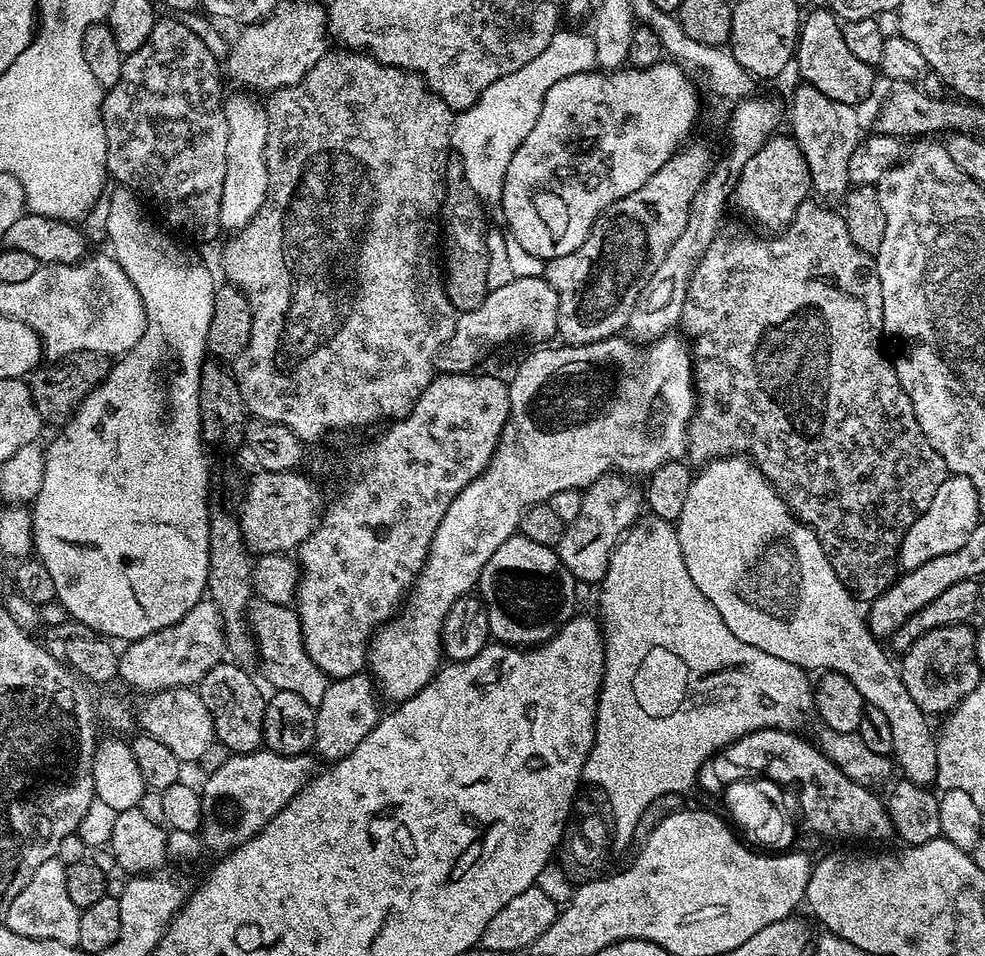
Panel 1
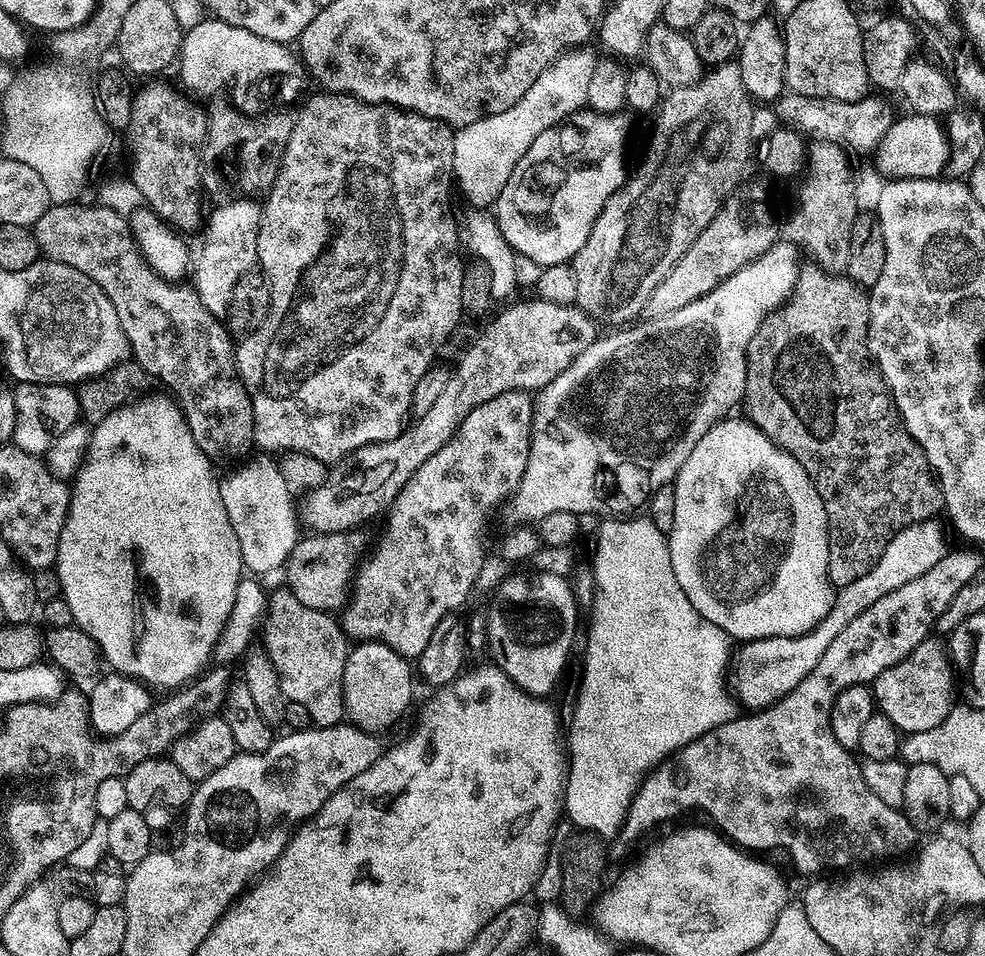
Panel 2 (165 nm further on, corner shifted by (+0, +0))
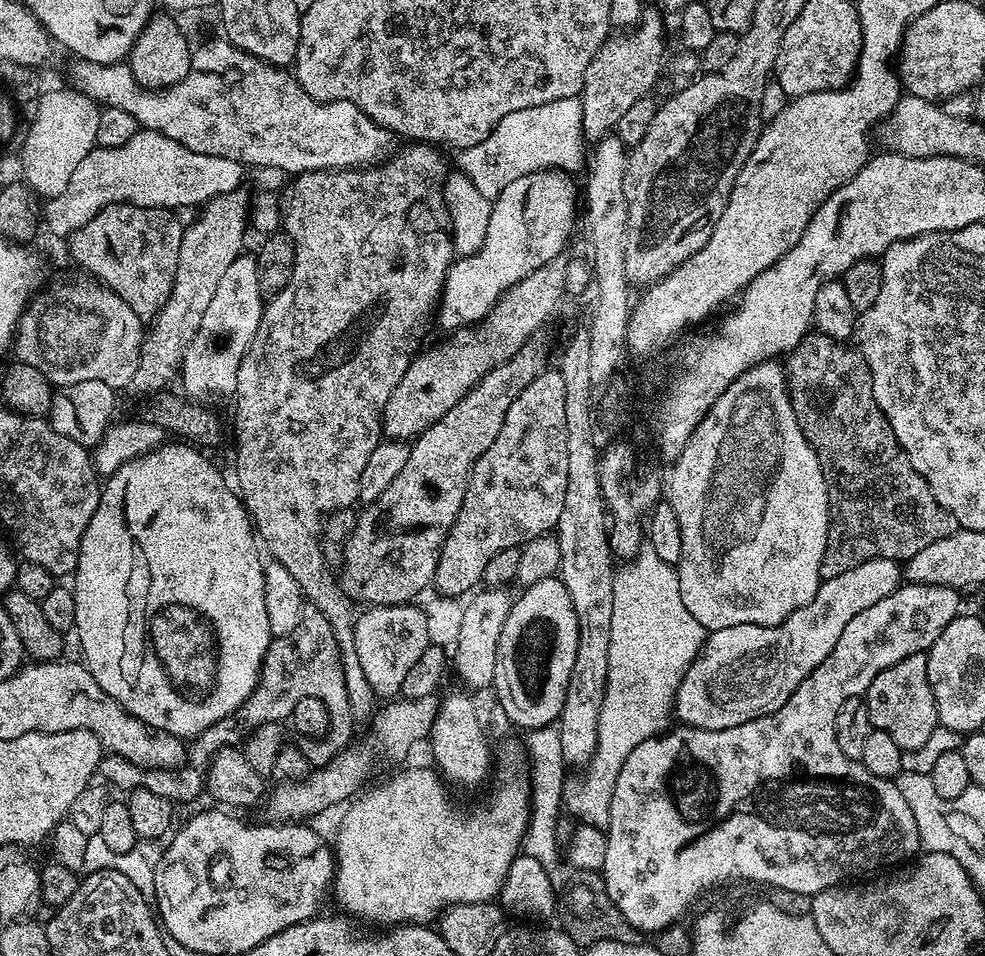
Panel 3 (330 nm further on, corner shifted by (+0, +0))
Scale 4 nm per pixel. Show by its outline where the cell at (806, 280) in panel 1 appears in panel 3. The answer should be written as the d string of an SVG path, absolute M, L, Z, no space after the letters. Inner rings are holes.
M812 330L787 353L786 359L788 365L783 366L782 373L793 414L802 434L818 454L820 469L828 483L828 537L820 563L821 577L827 572L836 576L846 574L846 570L862 566L862 562L874 558L906 562L918 554L918 550L930 546L930 542L950 538L950 534L958 530L956 519L949 516L938 498L934 498L934 490L930 490L926 478L914 470L906 450L902 450L884 411L874 398L870 366L859 347L831 340L823 332Z

